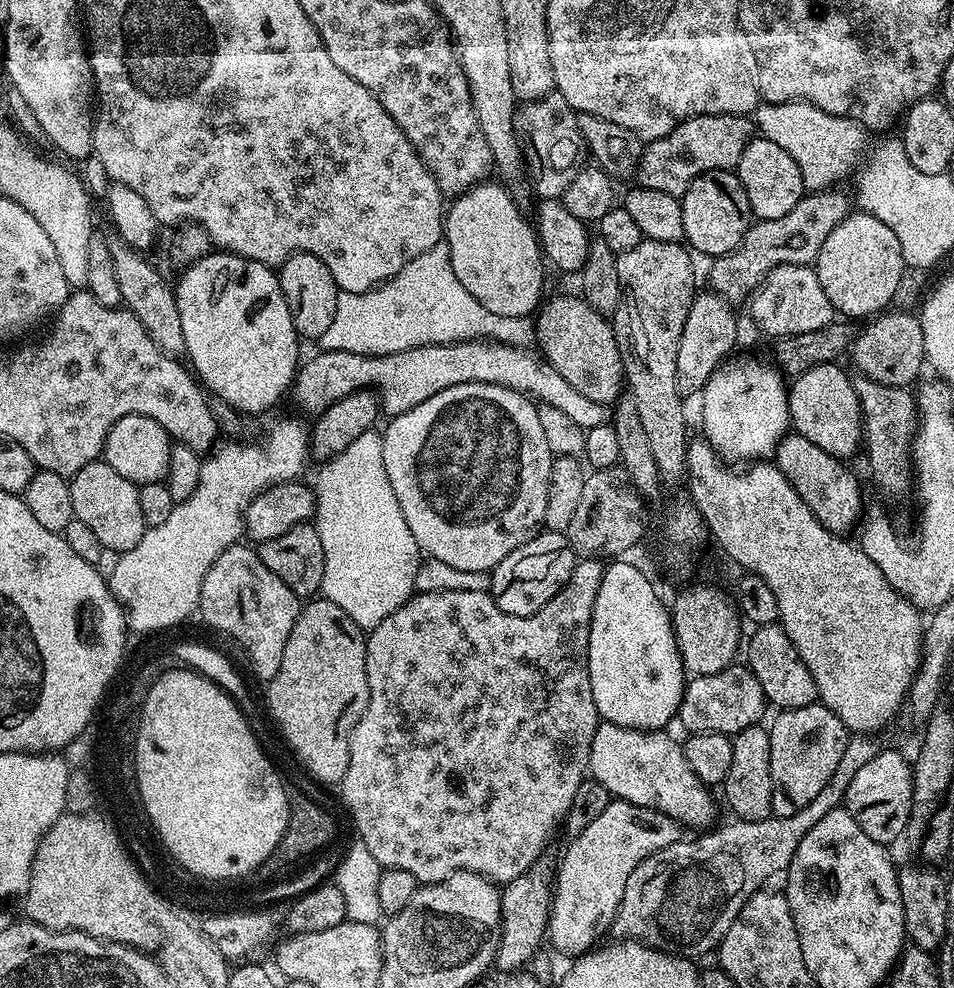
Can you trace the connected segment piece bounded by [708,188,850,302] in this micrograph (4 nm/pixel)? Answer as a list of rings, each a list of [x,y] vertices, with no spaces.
[[[831,188],[807,193],[782,219],[755,221],[733,252],[711,261],[712,269],[708,272],[711,291],[729,302],[747,301],[770,274],[770,270],[787,264],[811,265],[822,250],[822,242],[826,242],[830,236],[830,231],[849,215],[848,198],[838,191]]]

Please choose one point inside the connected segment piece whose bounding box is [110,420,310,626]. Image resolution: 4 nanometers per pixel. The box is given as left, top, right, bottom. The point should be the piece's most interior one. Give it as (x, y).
(158, 580)

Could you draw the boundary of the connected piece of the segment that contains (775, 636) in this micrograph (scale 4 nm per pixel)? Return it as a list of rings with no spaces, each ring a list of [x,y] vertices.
[[[772,623],[757,627],[752,637],[747,637],[746,652],[748,648],[747,667],[752,669],[754,678],[764,691],[764,699],[773,709],[801,708],[817,703],[816,682],[806,662],[798,654],[794,642],[780,627],[779,623]]]

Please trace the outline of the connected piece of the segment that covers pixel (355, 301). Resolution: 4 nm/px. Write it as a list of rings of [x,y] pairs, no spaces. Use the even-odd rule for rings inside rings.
[[[435,244],[426,254],[418,254],[397,276],[375,287],[370,292],[354,294],[340,292],[337,298],[334,318],[322,334],[318,344],[326,352],[349,352],[363,356],[385,356],[411,348],[421,348],[431,344],[457,344],[459,340],[498,340],[502,344],[528,346],[534,340],[534,324],[527,316],[499,316],[490,314],[454,274],[450,266],[450,250],[447,244]]]

